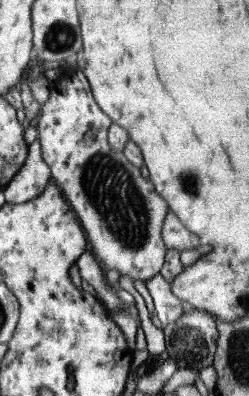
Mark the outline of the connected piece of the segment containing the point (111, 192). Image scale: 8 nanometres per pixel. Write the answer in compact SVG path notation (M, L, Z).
M66 68L58 80L49 82L49 87L50 96L42 105L42 113L35 124L42 157L50 167L52 181L64 193L65 200L75 212L85 233L88 249L104 271L118 270L120 278L128 276L133 281L150 280L164 266L167 248L162 240L162 228L169 212L168 203L156 192L152 182L142 176L140 168L129 161L128 156L110 148L108 129L113 122L96 104L84 72L78 68Z

